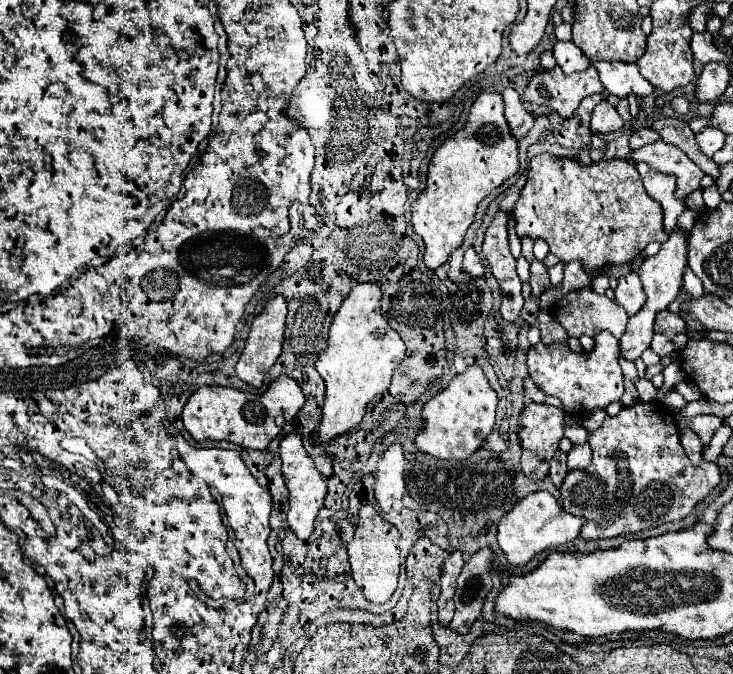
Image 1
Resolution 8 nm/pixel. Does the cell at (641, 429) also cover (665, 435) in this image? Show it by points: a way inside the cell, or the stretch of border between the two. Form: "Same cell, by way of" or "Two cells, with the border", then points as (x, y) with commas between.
Same cell, by way of (654, 428)

